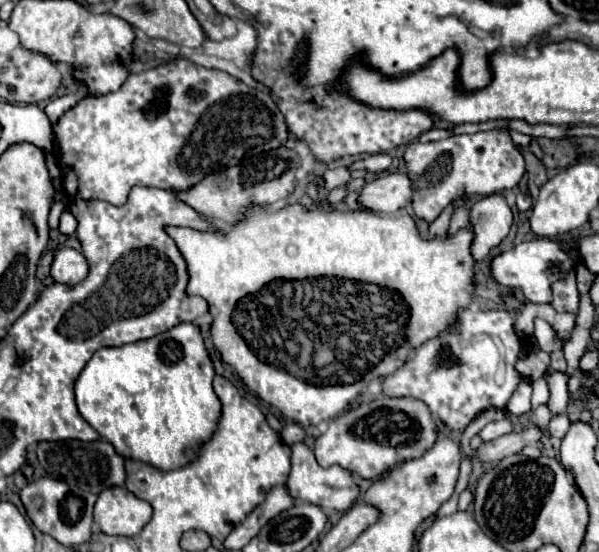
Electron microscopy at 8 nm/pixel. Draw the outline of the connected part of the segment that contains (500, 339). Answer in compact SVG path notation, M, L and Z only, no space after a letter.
M459 310L449 328L445 328L437 338L415 348L399 370L385 376L383 394L389 398L417 398L425 402L433 416L453 432L463 432L473 418L487 408L505 408L519 382L523 382L523 376L517 372L515 364L521 354L529 352L529 344L521 340L513 328L517 316L517 310Z

